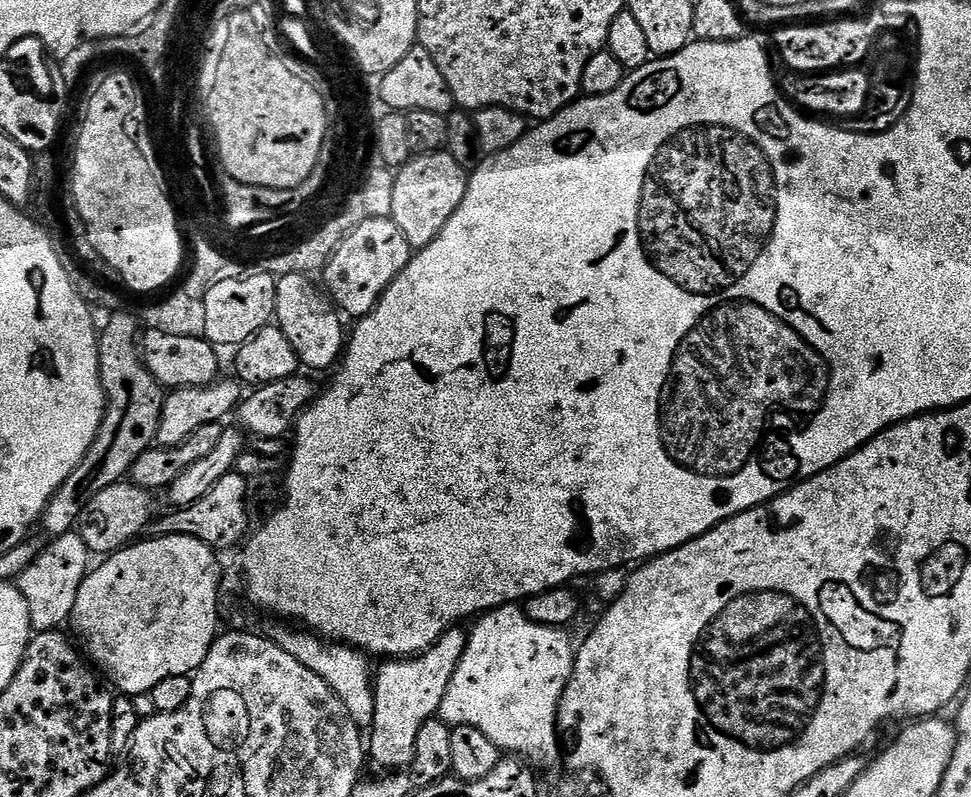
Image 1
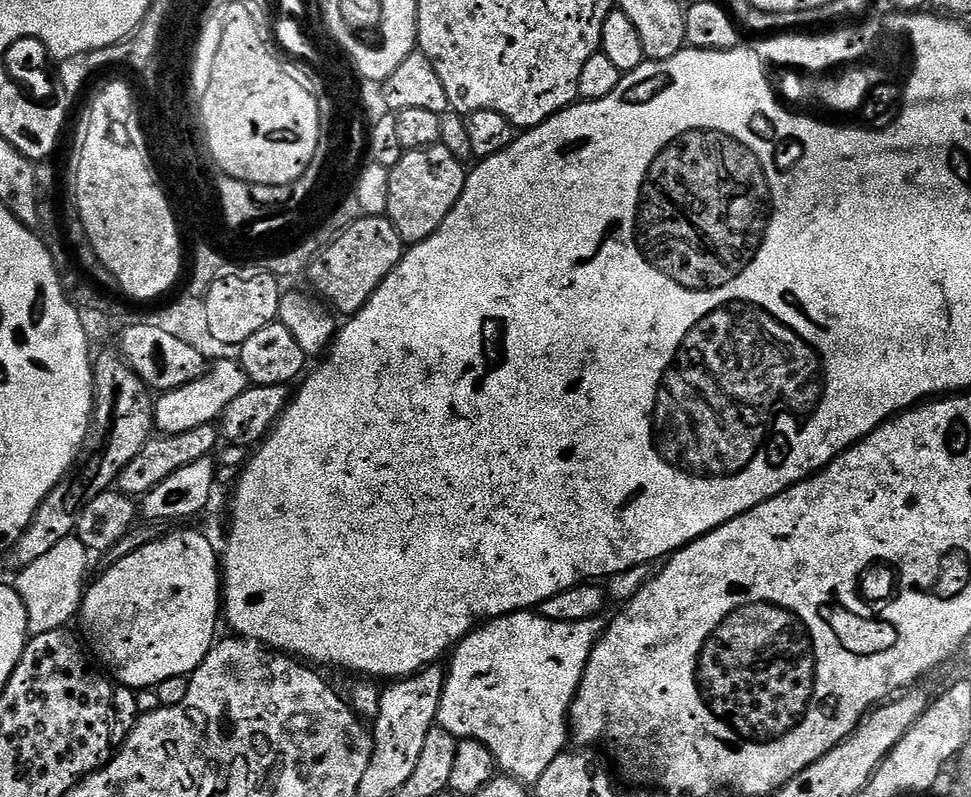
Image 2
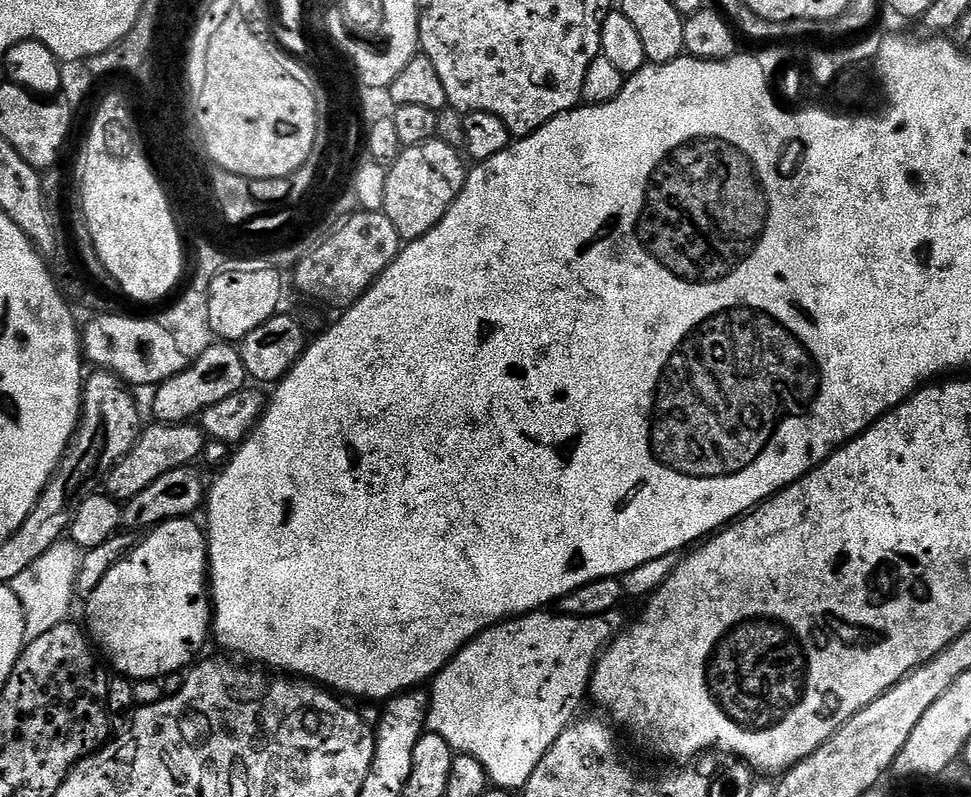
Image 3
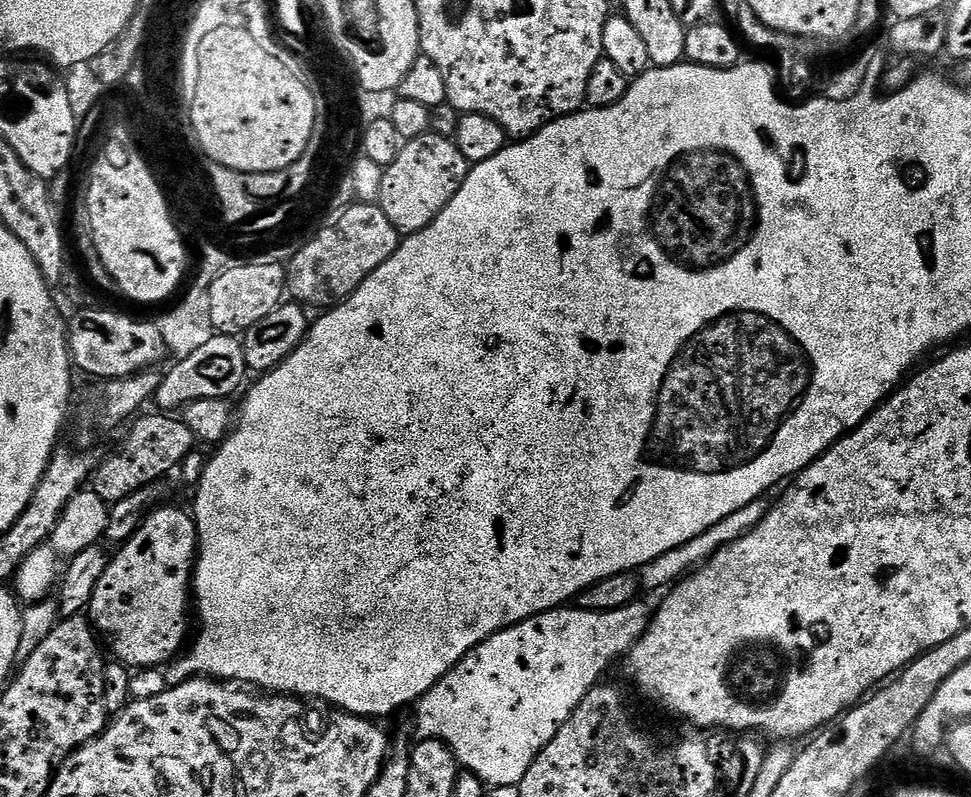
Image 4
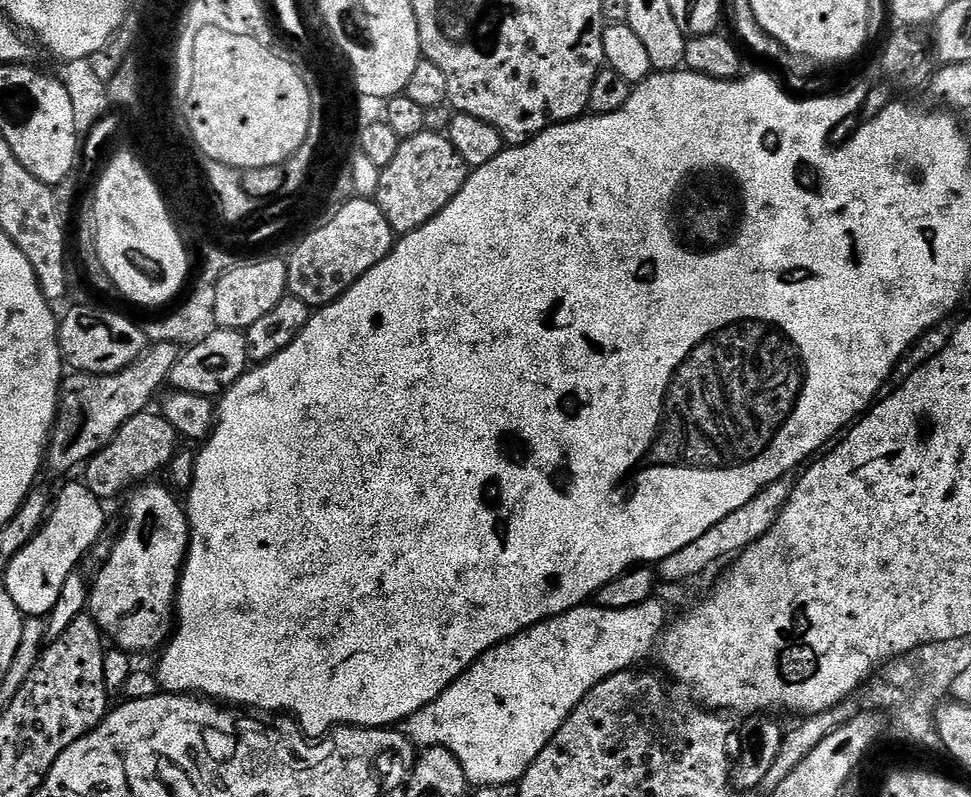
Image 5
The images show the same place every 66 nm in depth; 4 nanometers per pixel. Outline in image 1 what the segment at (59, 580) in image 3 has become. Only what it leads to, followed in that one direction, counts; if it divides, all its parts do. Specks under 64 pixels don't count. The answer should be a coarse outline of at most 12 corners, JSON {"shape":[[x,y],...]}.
{"shape":[[79,531],[49,539],[18,579],[33,633],[71,621],[90,571]]}

